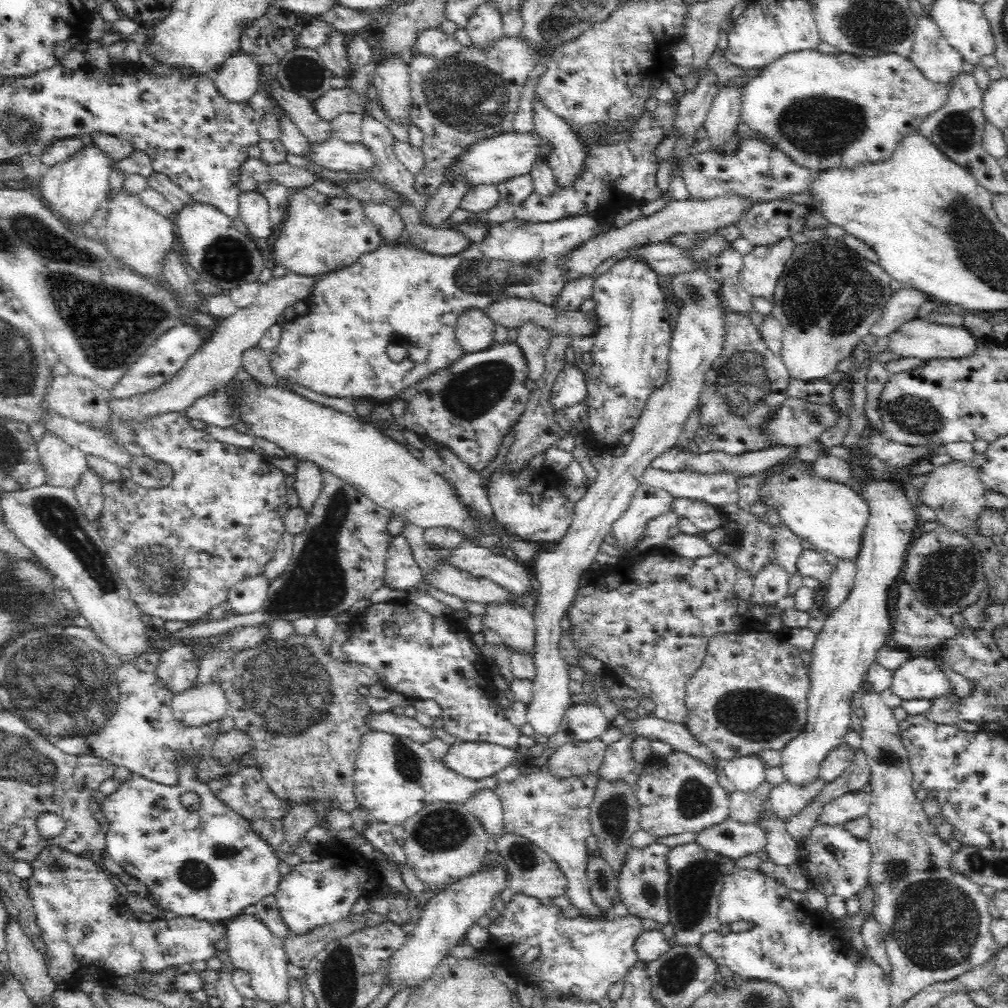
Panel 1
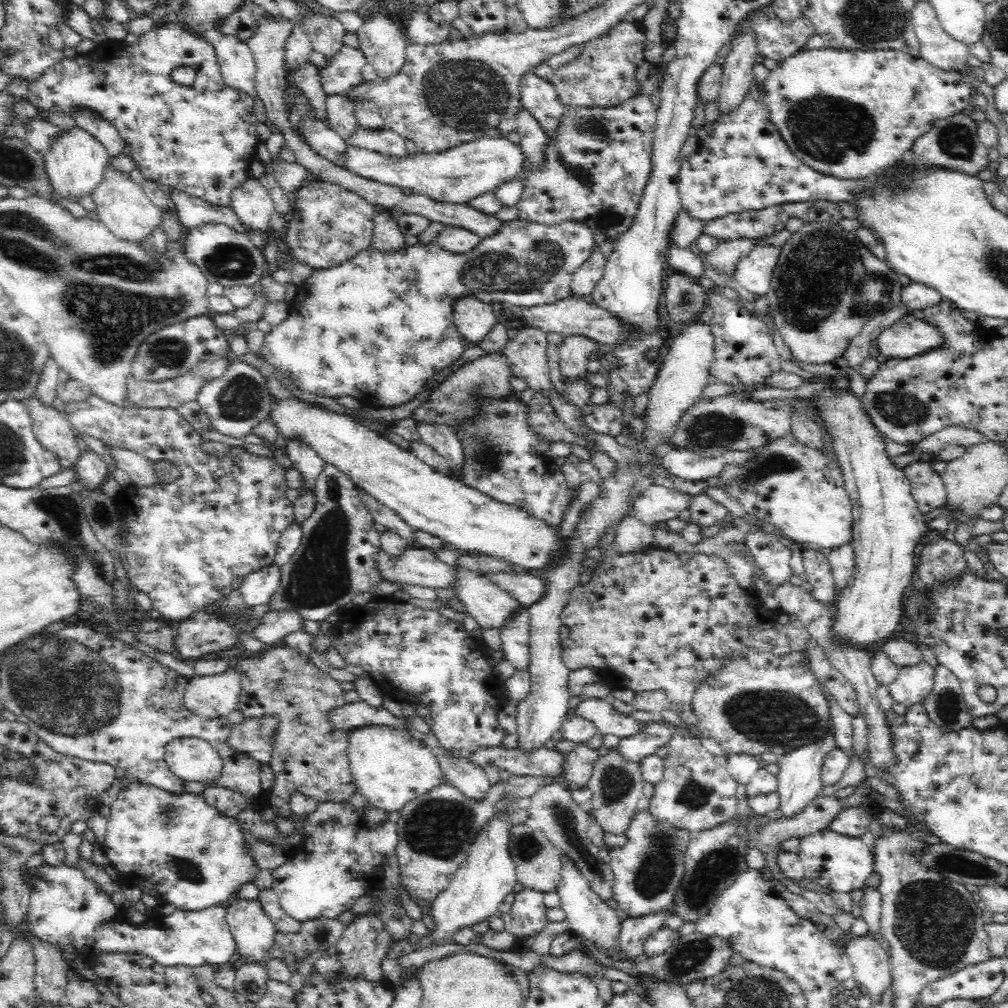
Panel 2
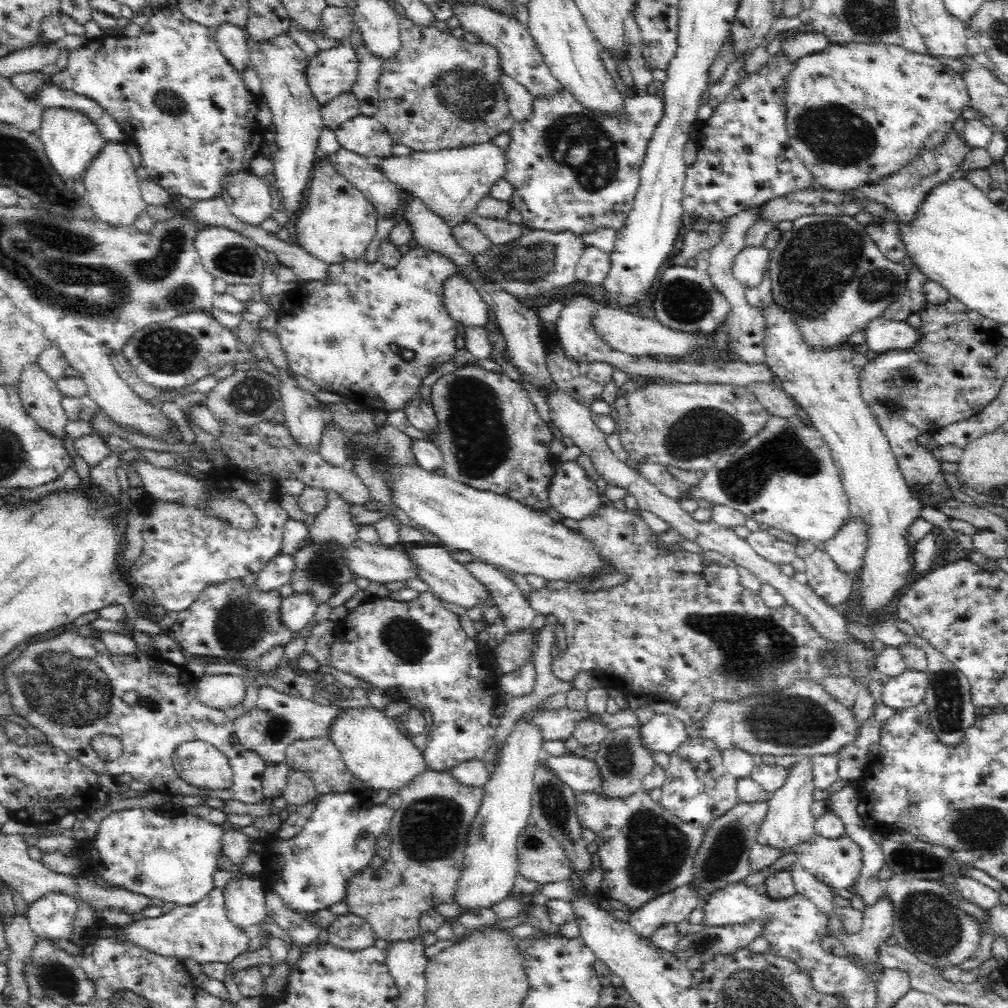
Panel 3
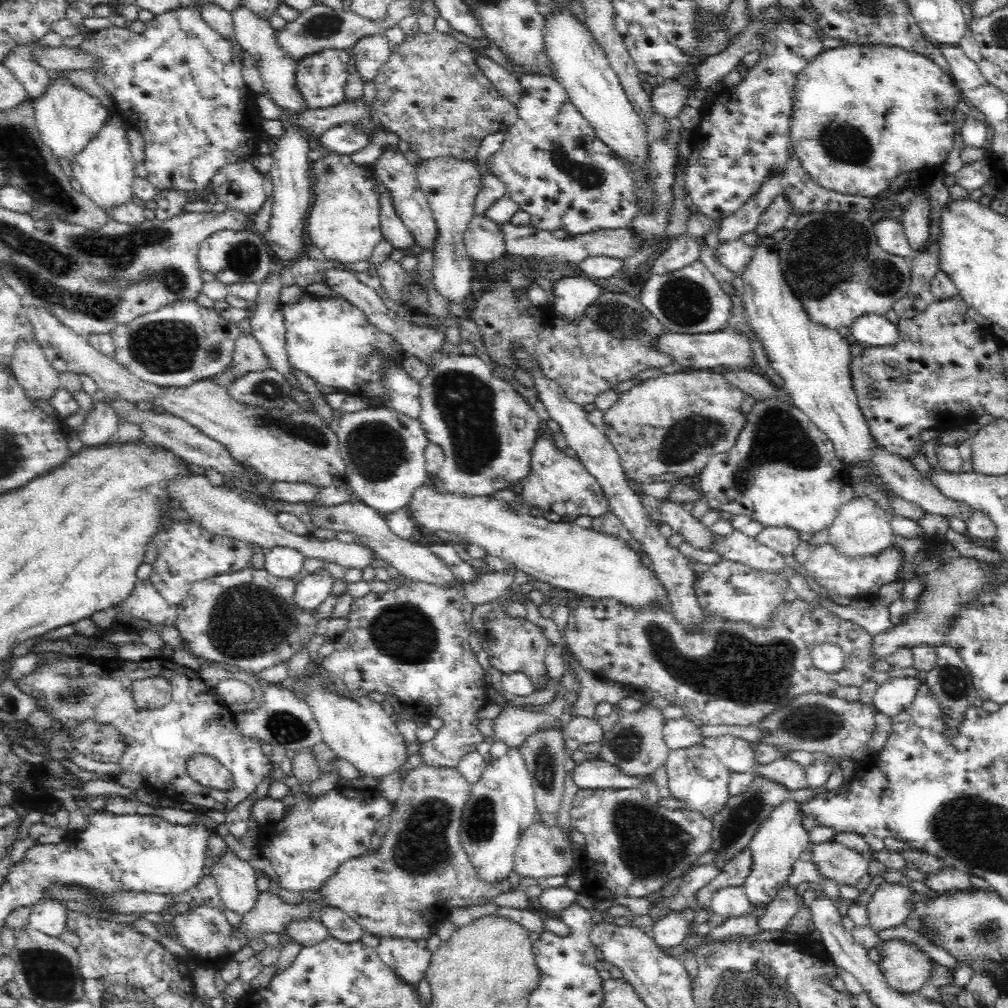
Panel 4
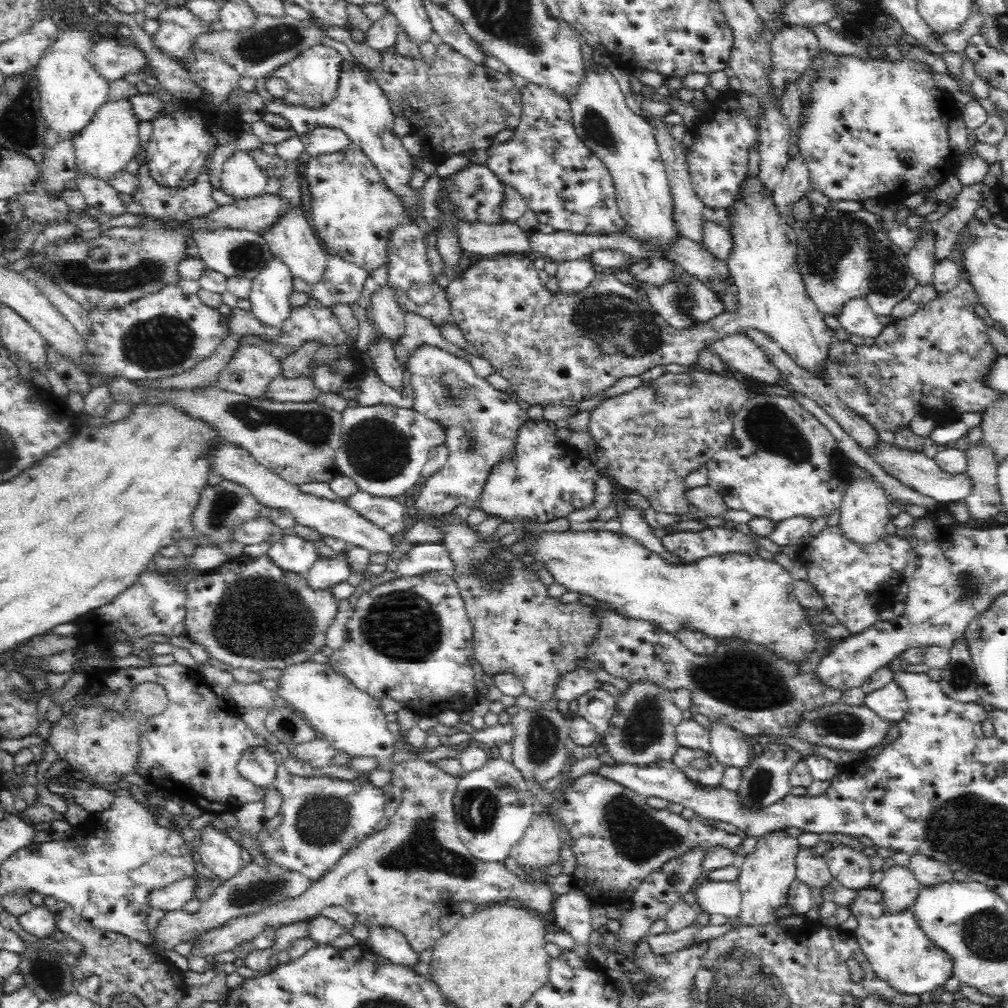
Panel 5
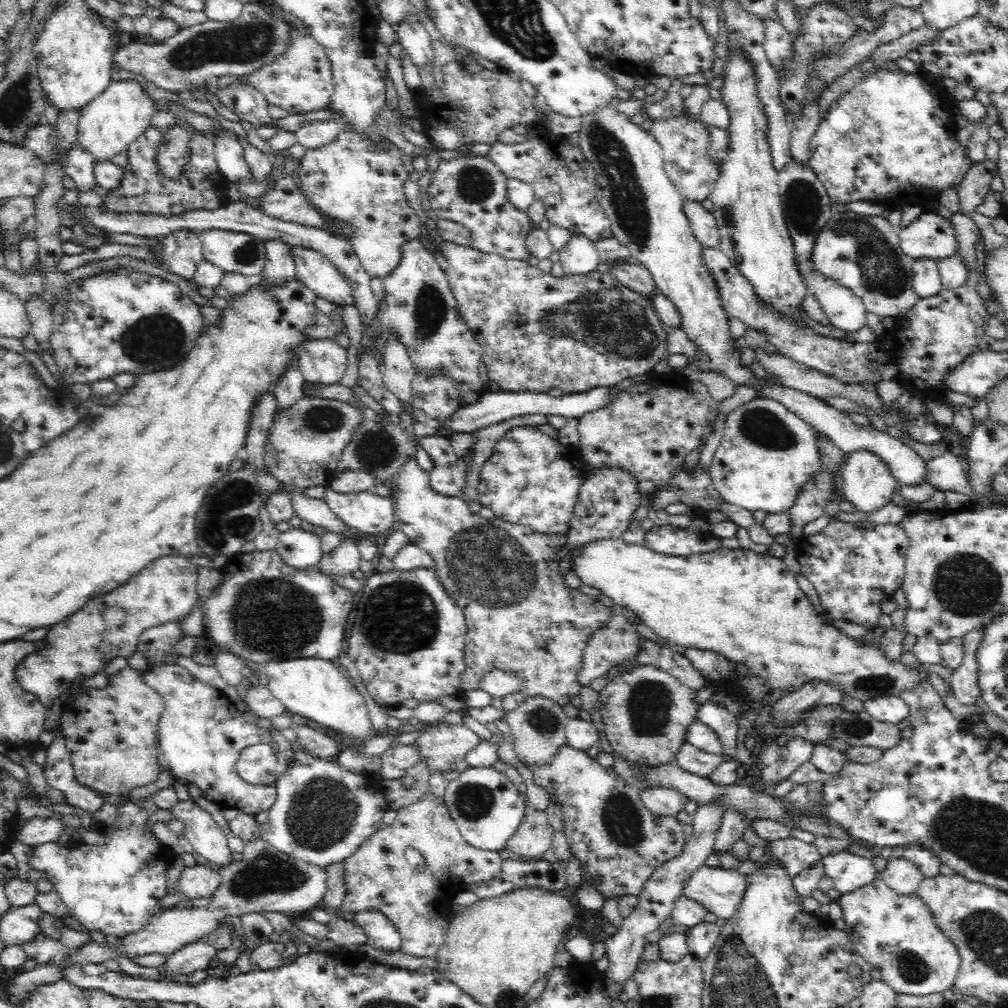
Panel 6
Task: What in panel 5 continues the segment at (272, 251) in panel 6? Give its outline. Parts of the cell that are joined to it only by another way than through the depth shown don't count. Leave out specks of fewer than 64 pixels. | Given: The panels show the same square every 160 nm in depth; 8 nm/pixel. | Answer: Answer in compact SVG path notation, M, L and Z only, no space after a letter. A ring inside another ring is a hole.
M274 258L253 280L249 301L254 318L264 328L280 329L290 316L289 296L293 291L293 276L282 261Z

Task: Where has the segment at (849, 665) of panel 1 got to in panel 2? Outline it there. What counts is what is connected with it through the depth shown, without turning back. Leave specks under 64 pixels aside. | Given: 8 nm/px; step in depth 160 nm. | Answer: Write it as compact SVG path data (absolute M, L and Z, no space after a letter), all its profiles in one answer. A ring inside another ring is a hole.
M826 386L816 396L808 401L816 411L831 436L830 447L835 460L839 463L844 488L852 501L853 540L852 547L855 554L855 569L850 584L837 593L836 604L833 609L833 619L829 630L829 638L833 646L839 650L864 650L874 653L886 640L892 638L896 626L900 624L903 610L903 594L910 586L914 575L914 550L918 542L927 536L931 529L924 522L924 514L918 510L914 497L910 494L910 482L903 470L893 464L886 452L883 436L878 434L868 414L864 411L861 400L853 392L848 395L834 395L834 386ZM828 729L819 739L789 750L786 754L779 756L777 773L778 788L780 793L780 817L789 817L802 812L814 798L821 795L822 769L824 760L834 748L837 747L834 729Z

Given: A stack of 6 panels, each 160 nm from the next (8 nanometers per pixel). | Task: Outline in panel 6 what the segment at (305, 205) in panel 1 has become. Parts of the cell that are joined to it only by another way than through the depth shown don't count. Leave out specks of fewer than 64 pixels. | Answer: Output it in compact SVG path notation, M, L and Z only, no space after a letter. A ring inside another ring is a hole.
M342 130L336 140L322 148L306 149L305 155L299 162L299 168L293 173L303 196L312 204L324 220L344 224L348 234L344 238L351 246L351 250L358 257L362 268L372 278L384 278L399 263L401 257L399 246L408 239L419 238L420 219L414 209L408 205L403 184L408 180L408 174L413 171L414 157L404 154L388 139L386 150L381 152L371 146L367 140L359 138L353 132Z

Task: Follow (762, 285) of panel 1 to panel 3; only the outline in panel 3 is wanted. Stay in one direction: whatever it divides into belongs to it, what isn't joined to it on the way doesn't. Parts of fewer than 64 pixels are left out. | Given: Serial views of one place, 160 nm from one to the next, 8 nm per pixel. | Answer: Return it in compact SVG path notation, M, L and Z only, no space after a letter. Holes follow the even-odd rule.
M763 246L744 247L732 262L732 272L744 288L756 288L769 268L770 251Z

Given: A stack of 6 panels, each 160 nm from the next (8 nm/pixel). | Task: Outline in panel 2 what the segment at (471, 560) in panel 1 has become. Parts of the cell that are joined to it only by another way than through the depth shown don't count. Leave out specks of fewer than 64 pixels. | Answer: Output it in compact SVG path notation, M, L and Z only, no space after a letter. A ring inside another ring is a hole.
M517 567L516 572L477 572L477 574L513 596L526 608L532 606L543 595L545 587L543 579Z

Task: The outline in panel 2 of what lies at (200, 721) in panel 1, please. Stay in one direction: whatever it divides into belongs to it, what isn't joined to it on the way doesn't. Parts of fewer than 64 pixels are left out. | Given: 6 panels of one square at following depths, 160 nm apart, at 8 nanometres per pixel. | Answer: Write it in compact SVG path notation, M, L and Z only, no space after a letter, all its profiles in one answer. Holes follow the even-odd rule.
M232 668L228 669L223 674L215 676L196 676L193 675L183 694L182 703L186 710L192 714L197 714L202 720L212 720L212 718L220 718L228 716L238 706L238 695L240 675Z

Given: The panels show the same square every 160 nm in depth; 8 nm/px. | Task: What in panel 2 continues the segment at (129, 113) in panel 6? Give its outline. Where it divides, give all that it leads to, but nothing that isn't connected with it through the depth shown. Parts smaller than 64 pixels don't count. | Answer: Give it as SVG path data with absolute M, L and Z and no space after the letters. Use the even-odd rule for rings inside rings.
M110 164L104 172L102 182L93 190L92 198L96 205L96 219L100 221L114 238L129 244L141 246L160 226L162 226L162 209L154 205L145 194L141 185L136 184L128 173L114 169Z

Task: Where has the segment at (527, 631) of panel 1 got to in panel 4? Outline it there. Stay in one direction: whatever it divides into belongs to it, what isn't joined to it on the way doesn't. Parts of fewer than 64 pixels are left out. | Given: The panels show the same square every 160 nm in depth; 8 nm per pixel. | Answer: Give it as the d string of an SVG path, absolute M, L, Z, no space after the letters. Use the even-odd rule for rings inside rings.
M354 500L338 504L334 508L313 508L310 505L312 522L318 528L327 528L334 532L351 533L356 540L368 547L372 547L383 560L390 563L400 575L406 576L410 582L425 582L433 584L444 590L452 590L456 586L463 586L463 582L454 575L454 571L444 563L442 557L438 557L432 547L414 544L412 540L403 540L395 536L388 527L387 520L380 513L361 501Z

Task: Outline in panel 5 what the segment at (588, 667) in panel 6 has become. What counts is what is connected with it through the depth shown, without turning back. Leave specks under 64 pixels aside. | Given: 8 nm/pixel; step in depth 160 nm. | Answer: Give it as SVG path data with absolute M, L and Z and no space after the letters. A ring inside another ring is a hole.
M576 668L572 672L558 678L551 698L557 701L570 702L582 694L594 690L598 686L598 678L590 670Z

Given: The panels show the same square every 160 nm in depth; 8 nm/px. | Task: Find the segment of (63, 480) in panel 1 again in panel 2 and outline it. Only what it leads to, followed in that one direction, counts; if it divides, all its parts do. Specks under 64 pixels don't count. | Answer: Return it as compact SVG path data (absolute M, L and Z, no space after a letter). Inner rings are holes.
M32 398L25 402L33 419L33 434L46 450L56 457L60 471L74 469L81 460L84 450L76 443L76 433L72 430L66 415L54 407L44 407Z

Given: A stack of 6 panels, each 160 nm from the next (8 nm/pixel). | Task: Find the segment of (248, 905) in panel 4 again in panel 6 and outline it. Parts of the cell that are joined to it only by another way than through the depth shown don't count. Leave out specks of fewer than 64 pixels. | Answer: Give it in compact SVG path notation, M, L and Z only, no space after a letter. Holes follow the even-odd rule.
M180 800L170 808L170 812L183 822L184 836L200 861L217 870L234 861L226 835L210 813L190 801Z

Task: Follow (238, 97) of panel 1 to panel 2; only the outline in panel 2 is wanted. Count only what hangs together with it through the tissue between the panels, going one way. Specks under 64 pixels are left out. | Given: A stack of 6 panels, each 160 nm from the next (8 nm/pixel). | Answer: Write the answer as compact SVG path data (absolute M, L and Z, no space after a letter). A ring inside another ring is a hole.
M218 34L211 39L223 83L230 88L256 96L256 62L246 42Z

